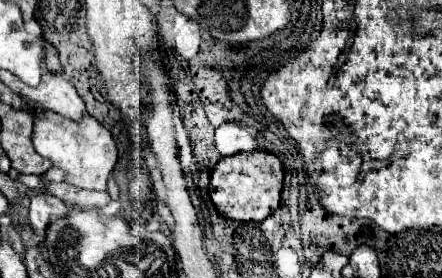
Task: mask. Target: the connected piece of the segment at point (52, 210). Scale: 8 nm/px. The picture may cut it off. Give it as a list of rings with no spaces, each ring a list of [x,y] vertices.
[[[36,193],[30,199],[30,207],[28,207],[28,227],[40,239],[40,243],[44,243],[48,225],[54,219],[60,219],[66,215],[68,215],[68,205],[62,203],[58,197],[50,193]]]

